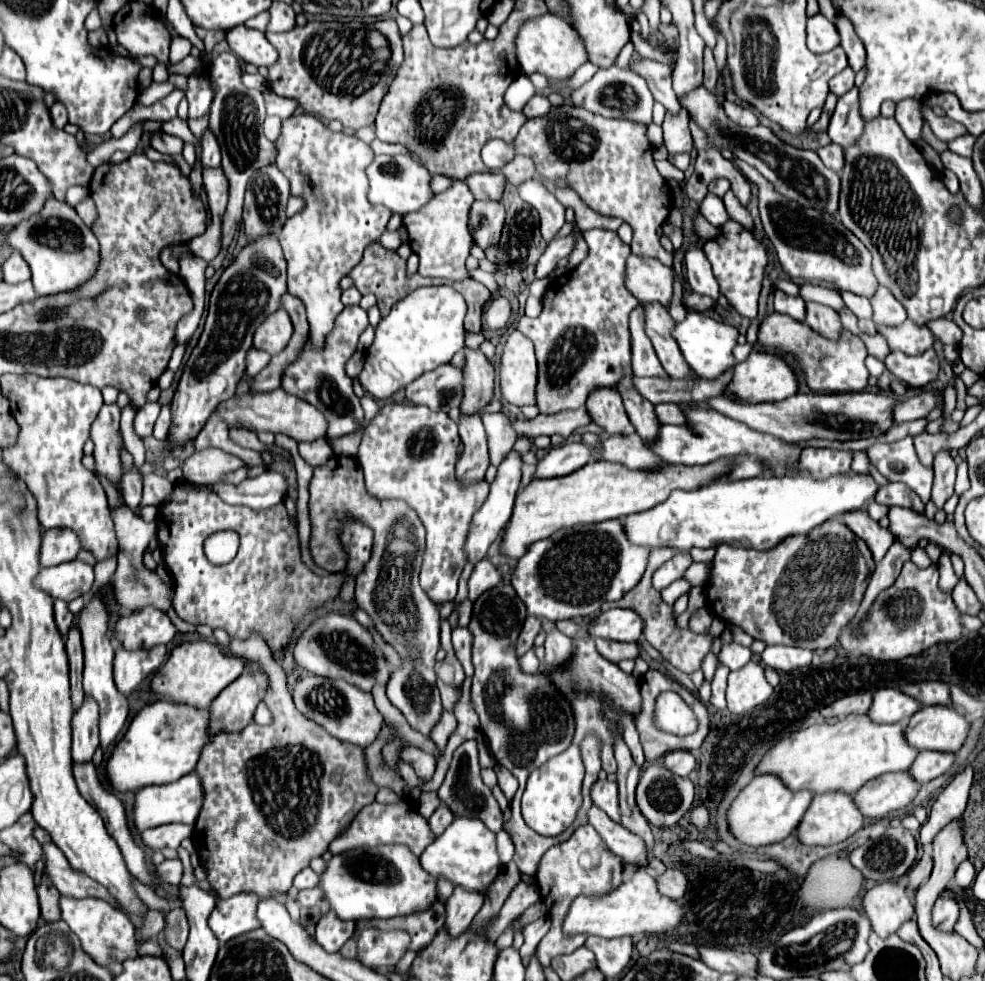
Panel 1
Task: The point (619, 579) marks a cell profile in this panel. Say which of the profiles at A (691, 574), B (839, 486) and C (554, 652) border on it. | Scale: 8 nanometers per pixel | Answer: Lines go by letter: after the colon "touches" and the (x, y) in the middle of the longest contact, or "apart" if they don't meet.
A: apart
B: touches (632, 540)
C: touches (548, 620)

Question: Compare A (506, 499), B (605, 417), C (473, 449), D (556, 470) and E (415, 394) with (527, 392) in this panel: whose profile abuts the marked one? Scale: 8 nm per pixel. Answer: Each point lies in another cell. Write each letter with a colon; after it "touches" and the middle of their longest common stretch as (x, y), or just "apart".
A: apart
B: apart
C: apart
D: apart
E: apart

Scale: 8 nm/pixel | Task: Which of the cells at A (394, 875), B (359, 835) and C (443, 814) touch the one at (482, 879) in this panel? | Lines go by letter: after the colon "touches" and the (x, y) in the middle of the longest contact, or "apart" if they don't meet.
A: touches (425, 870)
B: touches (427, 846)
C: touches (445, 828)

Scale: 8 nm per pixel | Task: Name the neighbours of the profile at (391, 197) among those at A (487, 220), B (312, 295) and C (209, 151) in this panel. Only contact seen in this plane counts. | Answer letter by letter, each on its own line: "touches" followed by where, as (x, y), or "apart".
A: apart
B: touches (368, 189)
C: apart

